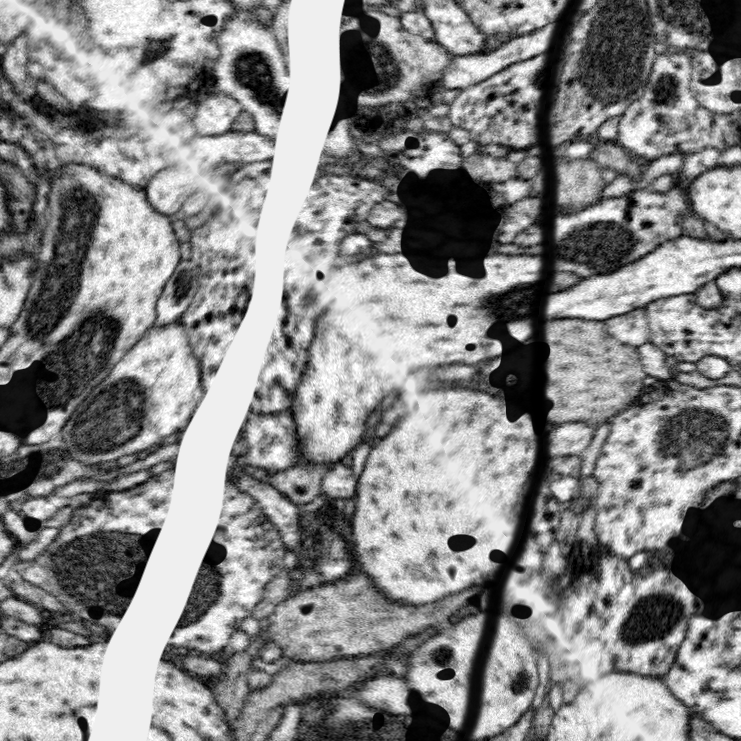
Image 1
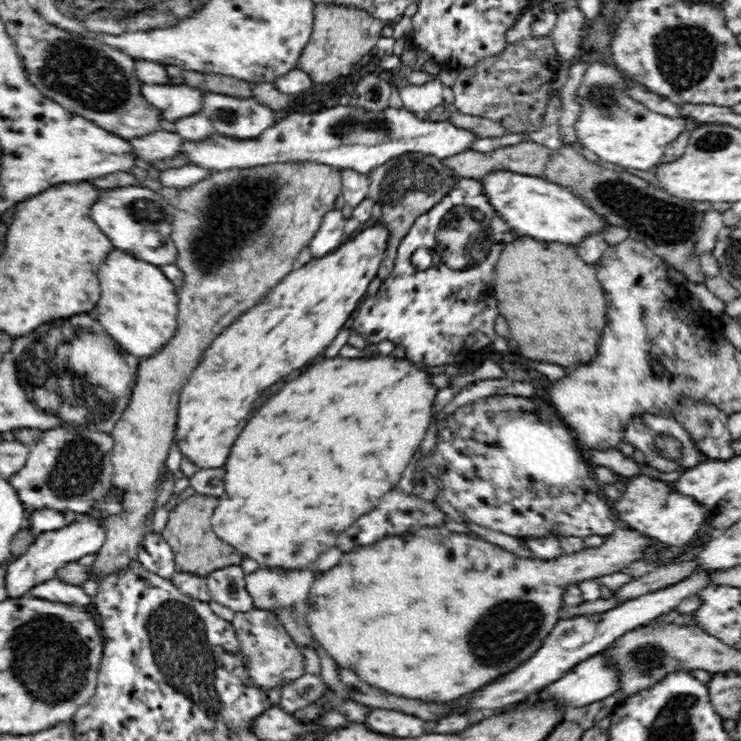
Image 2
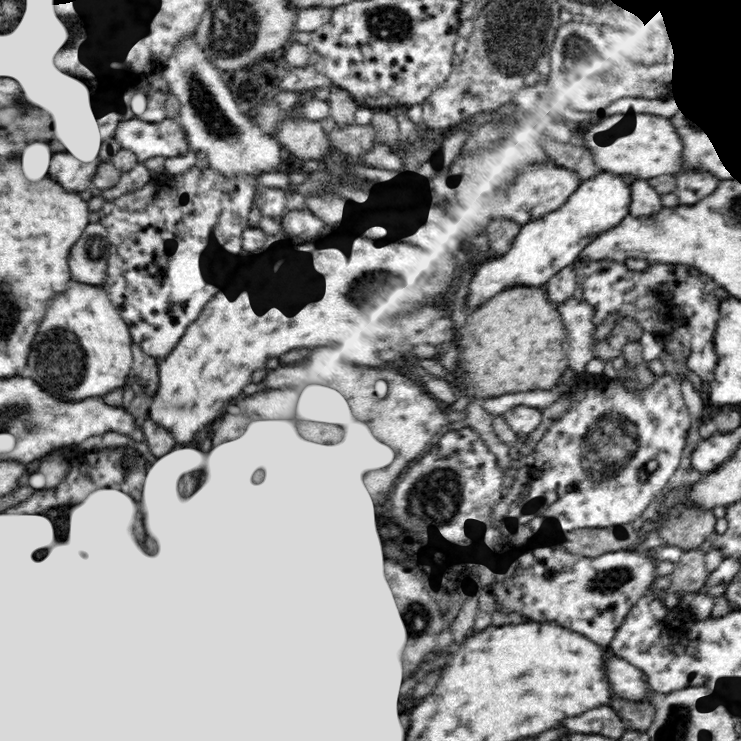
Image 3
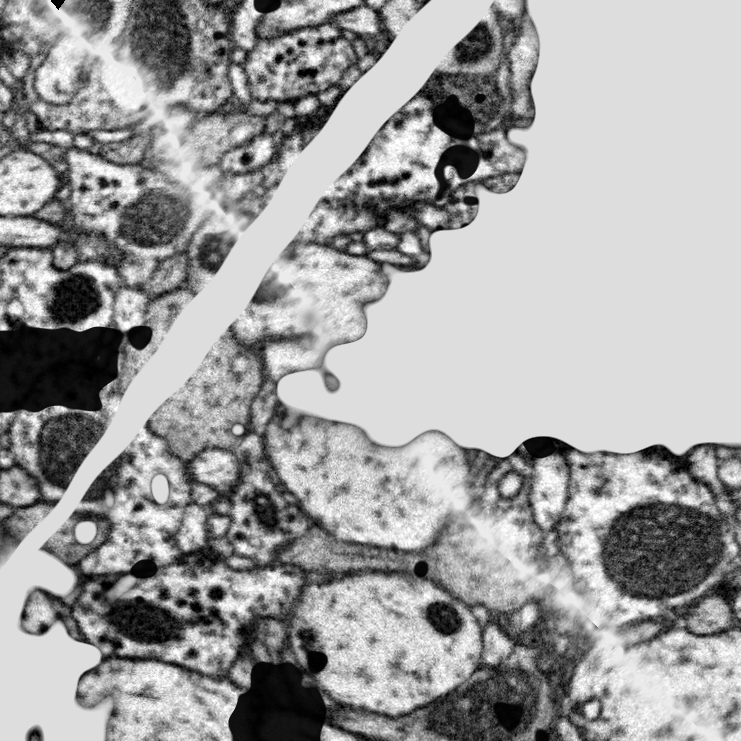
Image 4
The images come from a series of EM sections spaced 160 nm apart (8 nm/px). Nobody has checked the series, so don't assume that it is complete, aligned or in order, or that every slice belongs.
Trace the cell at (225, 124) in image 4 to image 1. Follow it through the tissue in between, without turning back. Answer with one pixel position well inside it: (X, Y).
(572, 186)

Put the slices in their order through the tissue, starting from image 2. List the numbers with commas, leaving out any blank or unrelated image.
2, 3, 1, 4

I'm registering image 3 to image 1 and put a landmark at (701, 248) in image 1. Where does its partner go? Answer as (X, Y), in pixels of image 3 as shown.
(618, 193)

